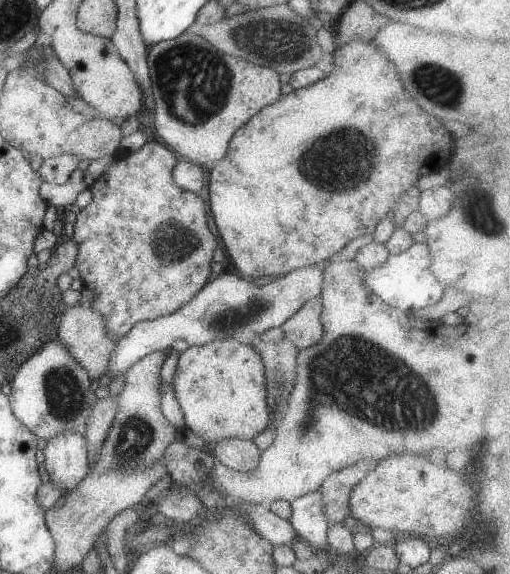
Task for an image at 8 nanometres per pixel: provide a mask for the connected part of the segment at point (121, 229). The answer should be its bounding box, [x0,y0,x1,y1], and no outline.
[71,142,215,338]

